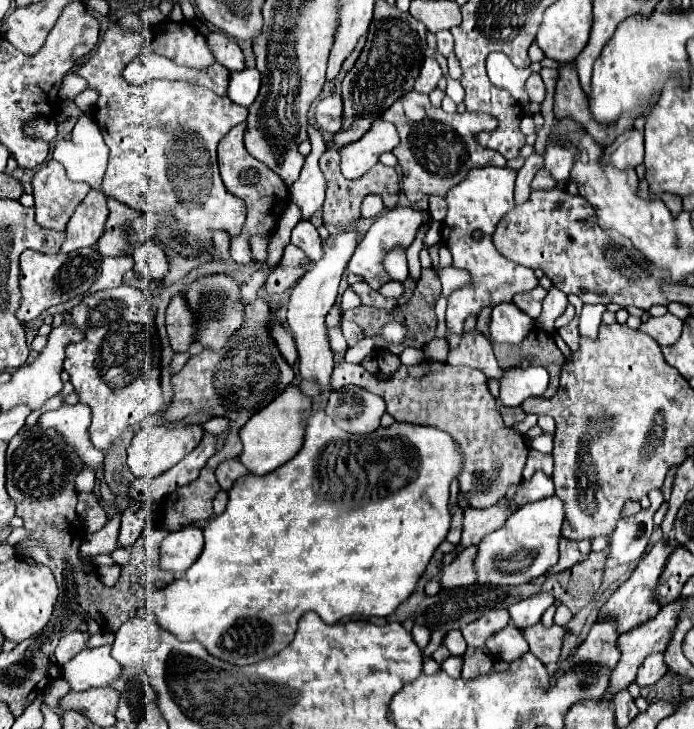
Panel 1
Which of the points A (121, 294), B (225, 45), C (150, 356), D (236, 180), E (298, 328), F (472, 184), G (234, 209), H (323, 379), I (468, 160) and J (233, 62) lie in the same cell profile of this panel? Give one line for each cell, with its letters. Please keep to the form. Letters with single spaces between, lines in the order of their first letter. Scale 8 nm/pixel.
A C
B J
D
E H
F
G
I

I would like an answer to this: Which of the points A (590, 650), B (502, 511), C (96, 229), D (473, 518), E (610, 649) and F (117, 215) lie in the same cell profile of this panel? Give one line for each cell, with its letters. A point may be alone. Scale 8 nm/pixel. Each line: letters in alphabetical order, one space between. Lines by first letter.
A E
B D
C
F

